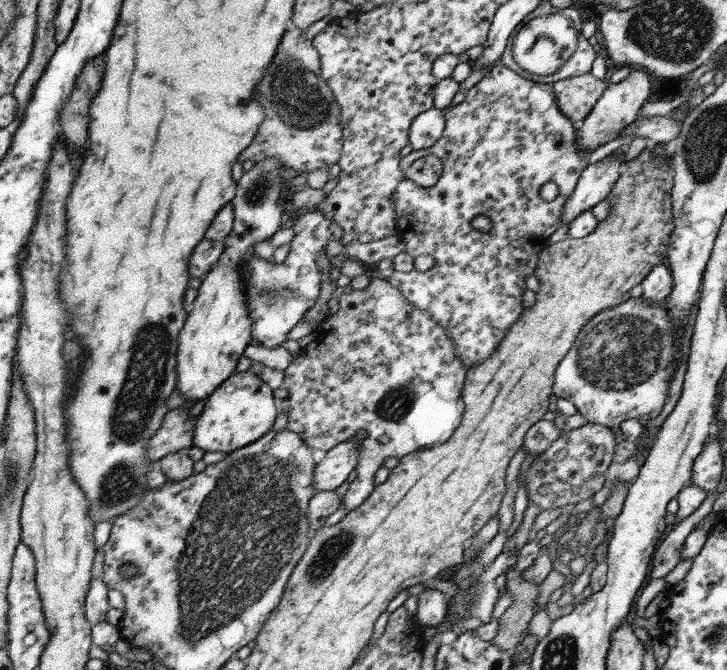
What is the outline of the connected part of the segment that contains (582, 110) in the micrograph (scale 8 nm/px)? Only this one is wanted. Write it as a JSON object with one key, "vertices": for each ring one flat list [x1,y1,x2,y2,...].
{"vertices":[[587,72,553,82,552,85,560,112,577,126,592,112,609,84]]}

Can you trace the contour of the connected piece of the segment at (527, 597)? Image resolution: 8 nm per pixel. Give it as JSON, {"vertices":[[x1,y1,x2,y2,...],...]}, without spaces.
{"vertices":[[508,569,507,590,512,592,513,602,498,619,498,634,491,640,492,644,496,644,504,652,514,651,521,643,528,633,534,612,539,609,536,599,540,594,540,586,524,580,520,573]]}

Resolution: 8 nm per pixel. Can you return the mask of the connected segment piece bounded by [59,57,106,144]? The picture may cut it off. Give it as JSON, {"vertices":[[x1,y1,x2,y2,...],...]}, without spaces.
{"vertices":[[96,57,87,63,83,72,76,78,75,90,60,114,60,132,72,144,86,144,88,124,90,124,90,104,102,86,104,58]]}

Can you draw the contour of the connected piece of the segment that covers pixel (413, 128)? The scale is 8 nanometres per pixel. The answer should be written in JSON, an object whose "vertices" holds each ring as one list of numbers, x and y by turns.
{"vertices":[[432,107,416,116,410,125,409,144,414,151,430,148,445,129,445,116,441,110]]}

